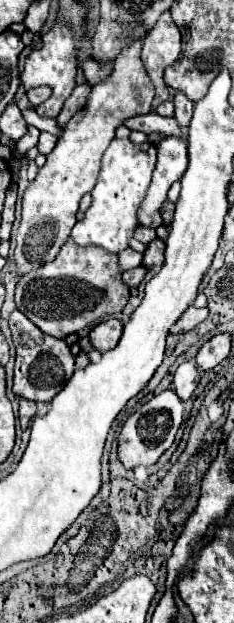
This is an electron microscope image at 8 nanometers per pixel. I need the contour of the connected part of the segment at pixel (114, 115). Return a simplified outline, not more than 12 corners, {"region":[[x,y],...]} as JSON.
{"region":[[130,39],[24,191],[16,269],[52,261],[116,129],[152,111]]}

